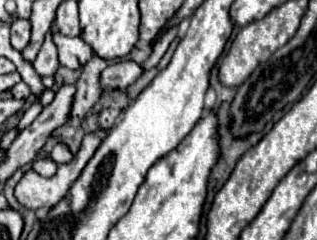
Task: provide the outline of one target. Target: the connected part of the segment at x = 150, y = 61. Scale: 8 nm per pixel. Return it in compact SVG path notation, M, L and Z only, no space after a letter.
M178 23L172 25L172 27L168 27L168 31L154 43L154 51L152 51L152 55L144 61L144 69L150 69L150 67L158 65L158 61L162 59L162 55L164 55L166 49L168 49L168 45L170 45L176 37L178 37Z

